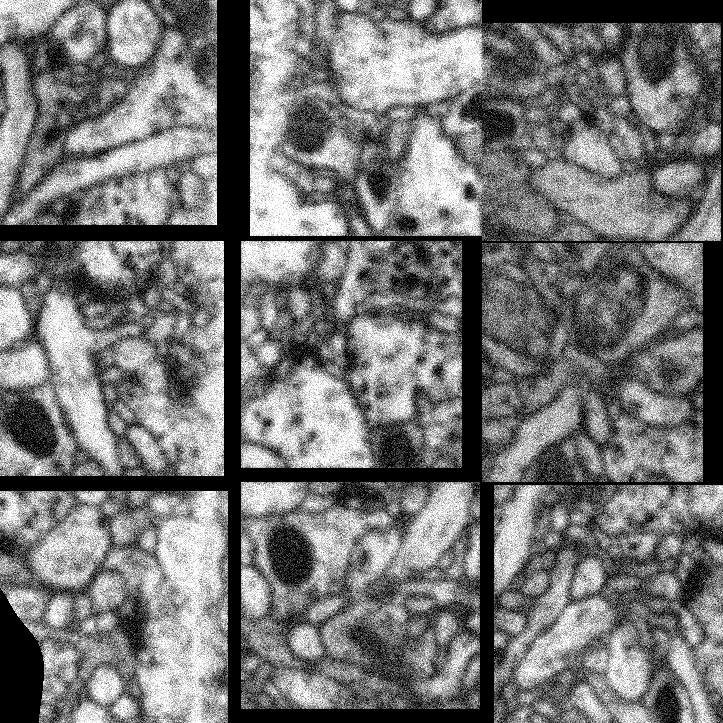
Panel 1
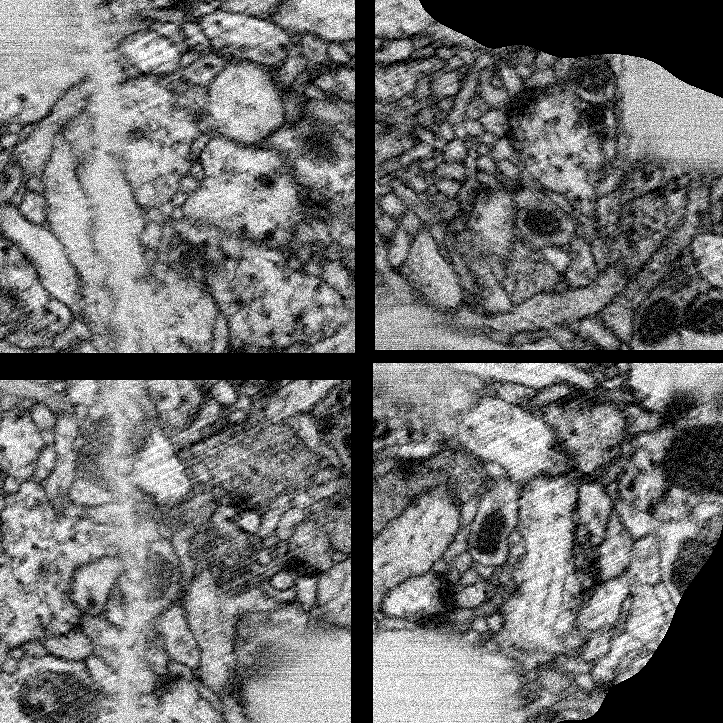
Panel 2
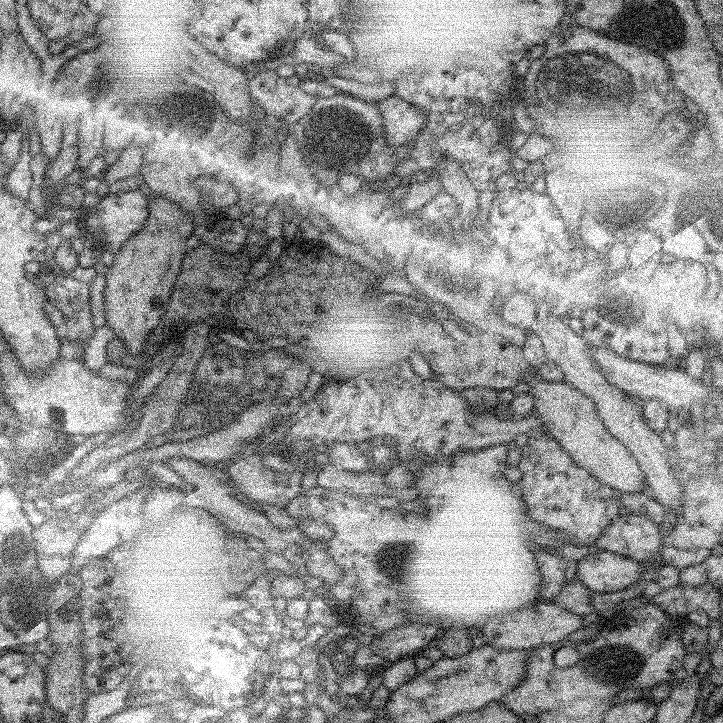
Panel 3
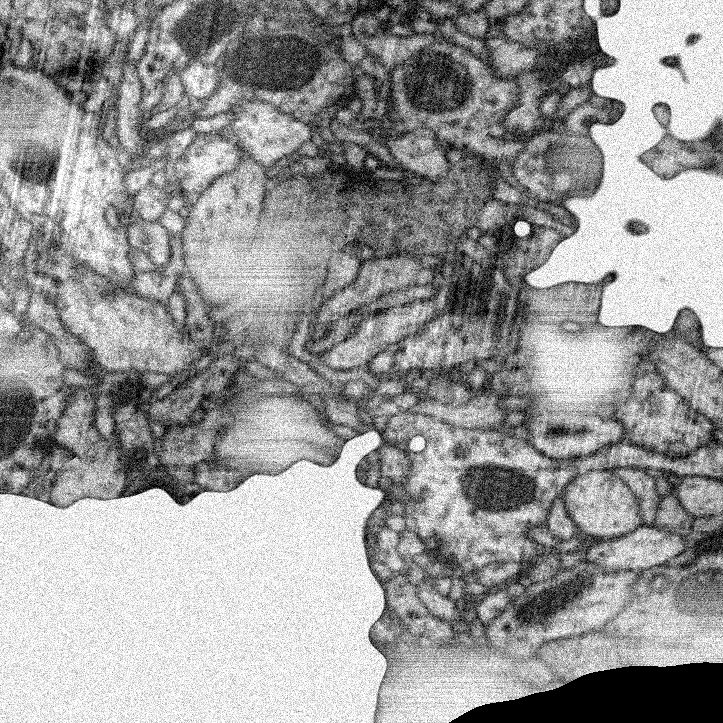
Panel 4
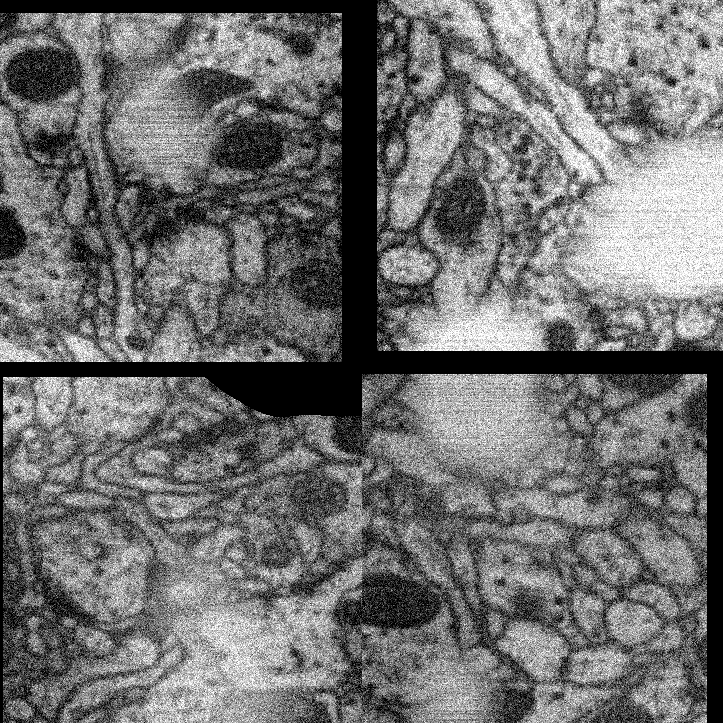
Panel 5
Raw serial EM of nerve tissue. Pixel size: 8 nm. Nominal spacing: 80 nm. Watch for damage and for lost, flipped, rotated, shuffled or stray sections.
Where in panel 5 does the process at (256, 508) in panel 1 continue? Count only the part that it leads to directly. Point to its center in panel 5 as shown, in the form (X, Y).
(539, 651)

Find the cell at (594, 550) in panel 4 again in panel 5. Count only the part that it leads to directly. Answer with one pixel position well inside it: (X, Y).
(596, 664)

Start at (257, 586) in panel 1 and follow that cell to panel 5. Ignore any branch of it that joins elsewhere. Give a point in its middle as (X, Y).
(630, 623)

